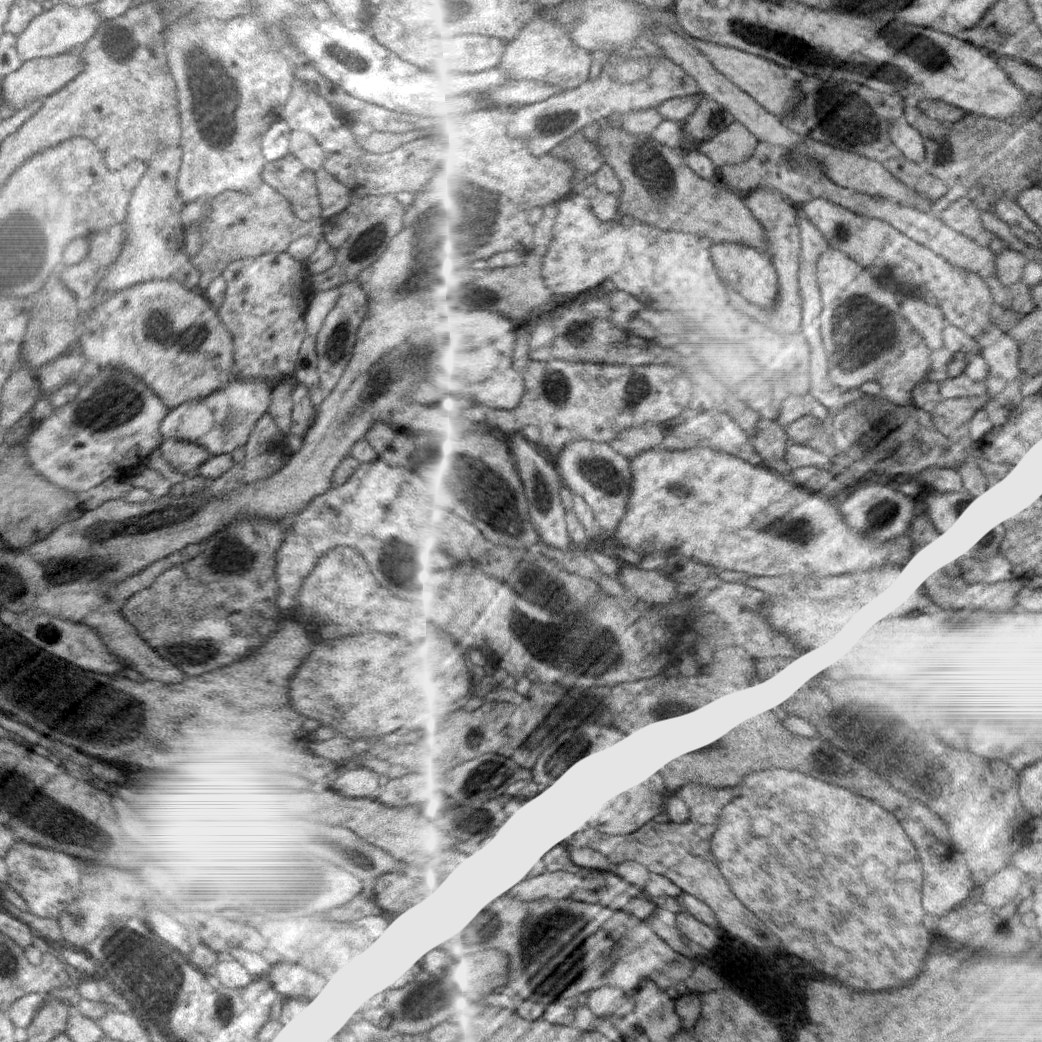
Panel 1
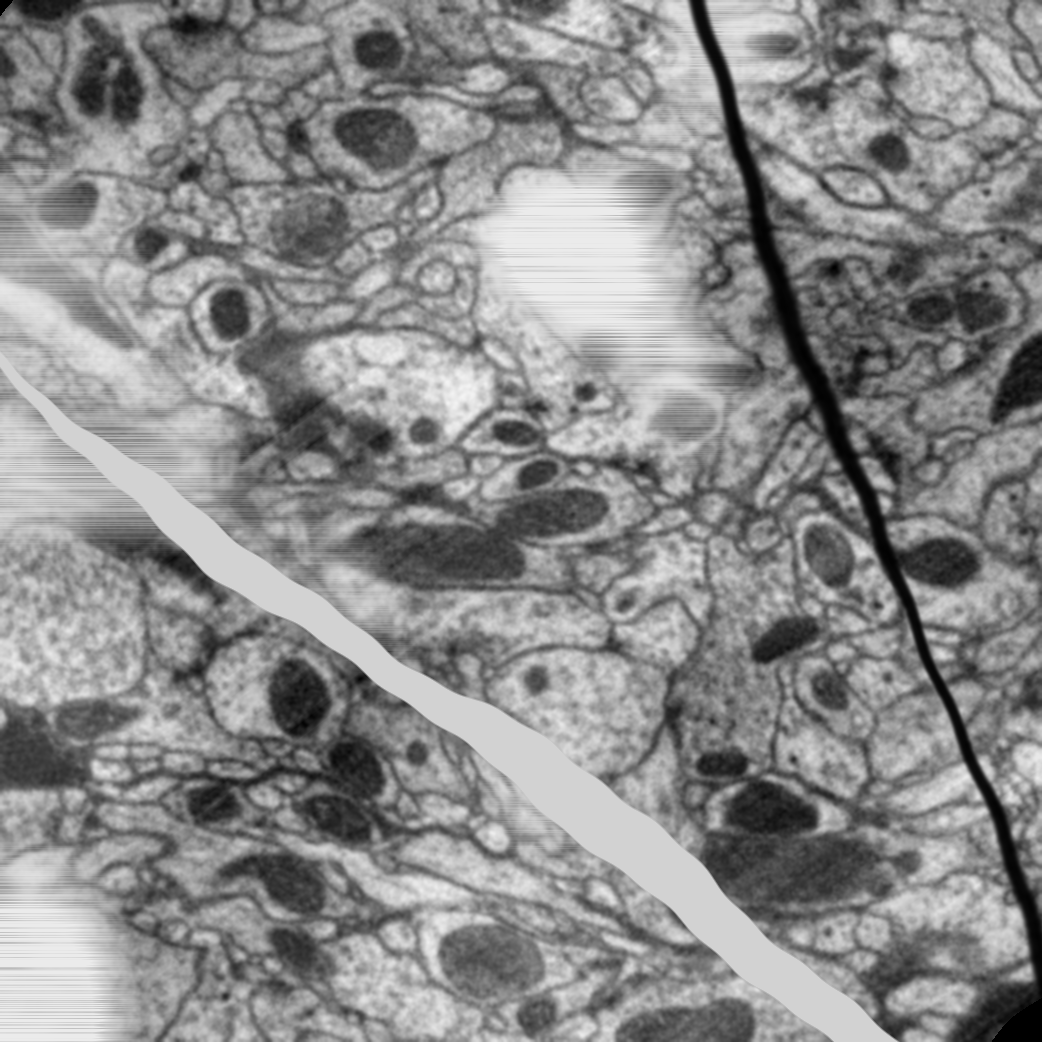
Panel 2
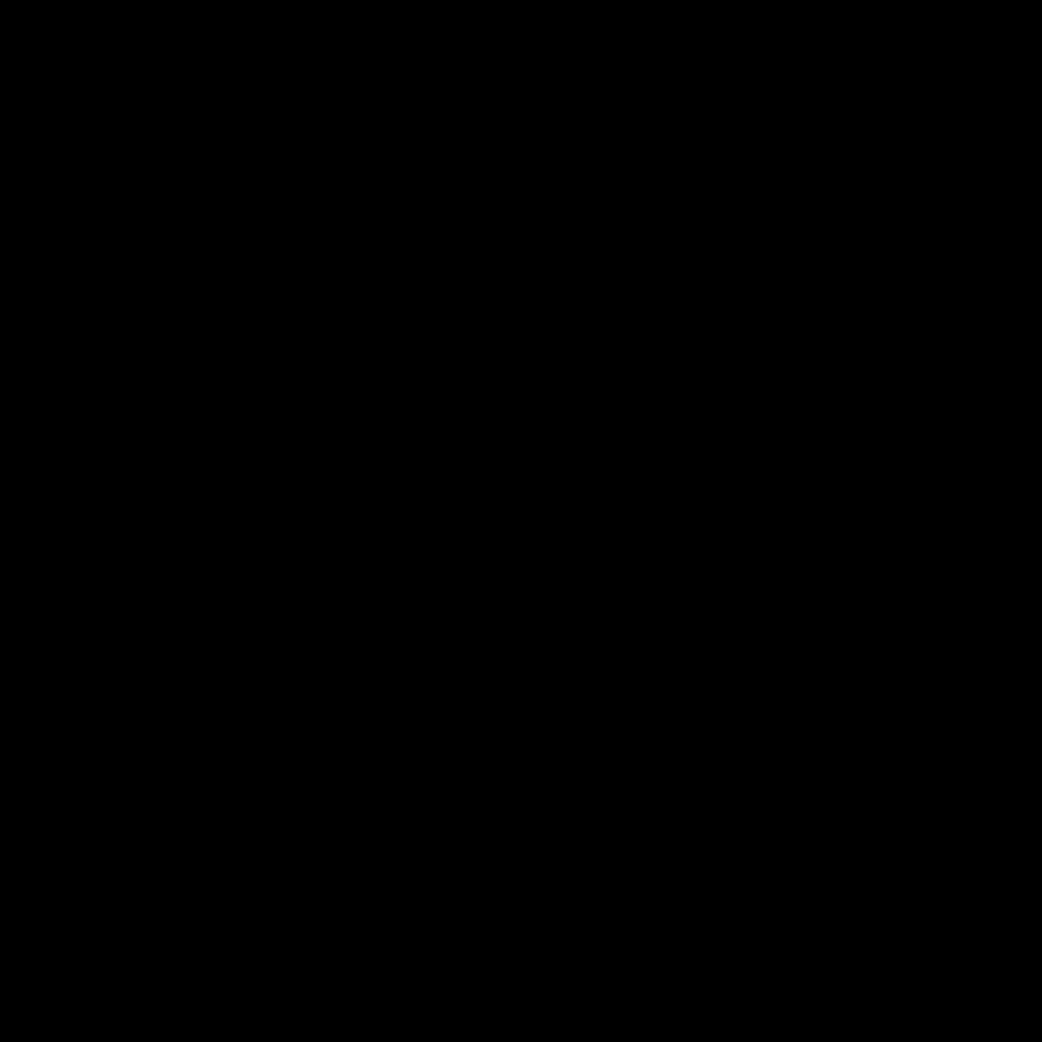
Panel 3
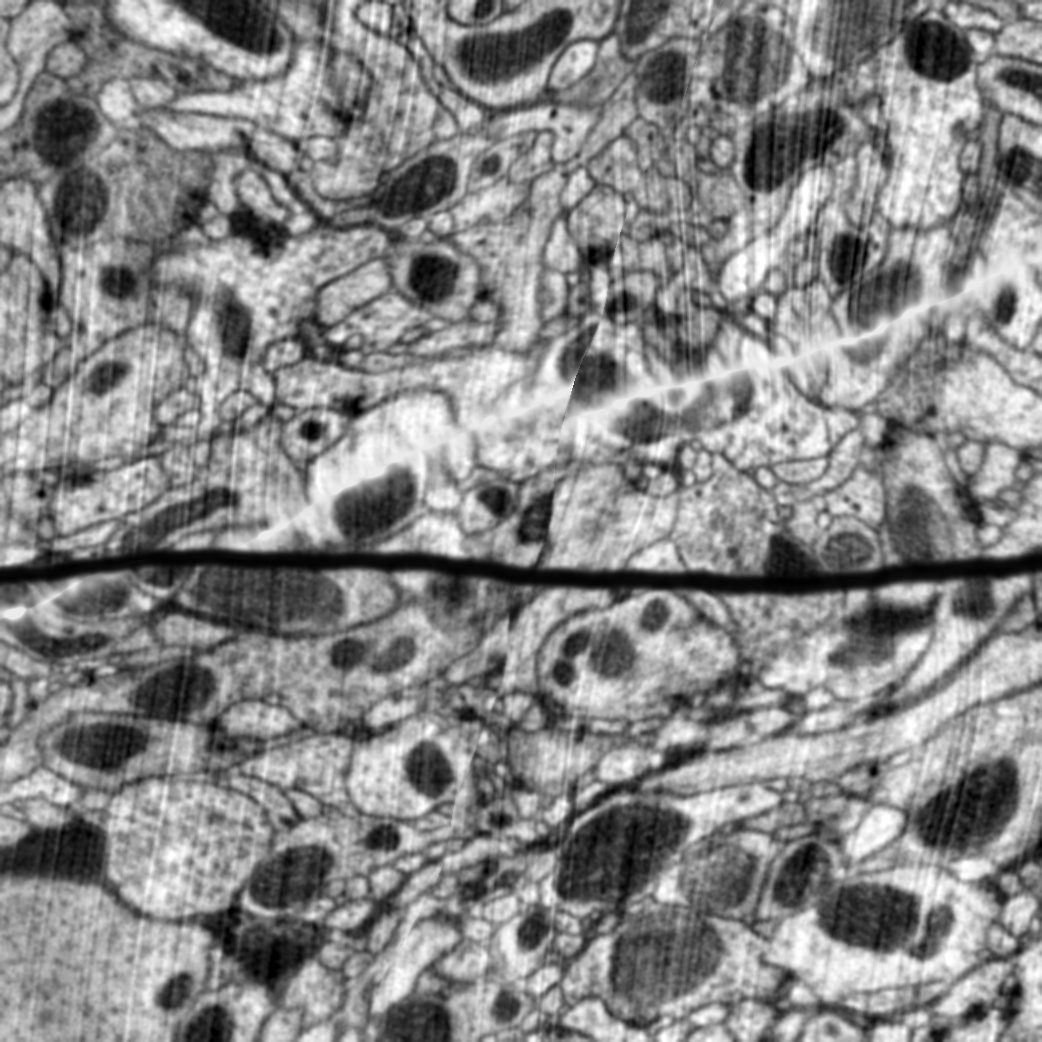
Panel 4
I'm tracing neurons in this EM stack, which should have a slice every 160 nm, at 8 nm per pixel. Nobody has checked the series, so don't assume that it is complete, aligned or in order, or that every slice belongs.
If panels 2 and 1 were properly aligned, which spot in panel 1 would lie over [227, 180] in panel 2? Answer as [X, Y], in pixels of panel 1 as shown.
[961, 434]

